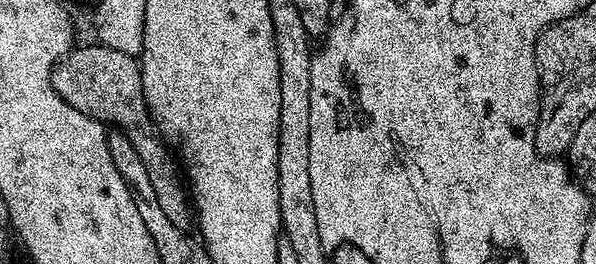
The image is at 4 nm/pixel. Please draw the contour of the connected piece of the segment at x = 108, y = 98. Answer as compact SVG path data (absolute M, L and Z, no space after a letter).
M91 42L87 48L74 46L51 70L51 82L56 93L69 106L74 106L81 114L91 116L94 120L101 120L107 126L113 126L124 134L124 138L128 138L136 154L140 154L140 162L144 162L148 169L148 178L156 189L156 199L160 201L164 215L172 222L172 226L189 229L192 224L192 197L184 183L175 153L158 135L154 119L150 117L139 61L128 54L120 54L118 48L108 48L97 42Z

